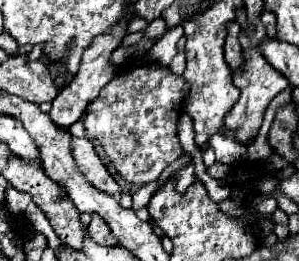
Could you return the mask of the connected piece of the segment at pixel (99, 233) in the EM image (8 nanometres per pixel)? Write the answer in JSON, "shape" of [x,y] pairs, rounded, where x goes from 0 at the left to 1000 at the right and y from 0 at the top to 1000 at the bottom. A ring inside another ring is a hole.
{"shape":[[[304,816],[304,854],[298,854],[291,885],[298,885],[298,908],[311,923],[324,923],[331,939],[385,939],[391,931],[391,916],[371,900],[358,854],[338,831],[324,831],[318,816]]]}

